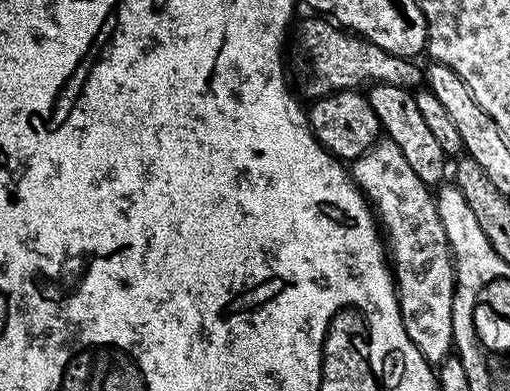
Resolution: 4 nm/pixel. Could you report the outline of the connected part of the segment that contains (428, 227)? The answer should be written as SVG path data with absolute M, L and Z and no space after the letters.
M386 138L379 139L363 156L357 157L350 165L351 179L362 190L371 205L371 211L385 237L385 247L393 265L395 290L399 293L399 309L403 315L403 325L411 341L421 350L427 363L438 366L452 355L453 338L453 294L455 293L455 262L451 259L451 247L445 238L444 227L437 214L432 189L405 162L405 154Z

